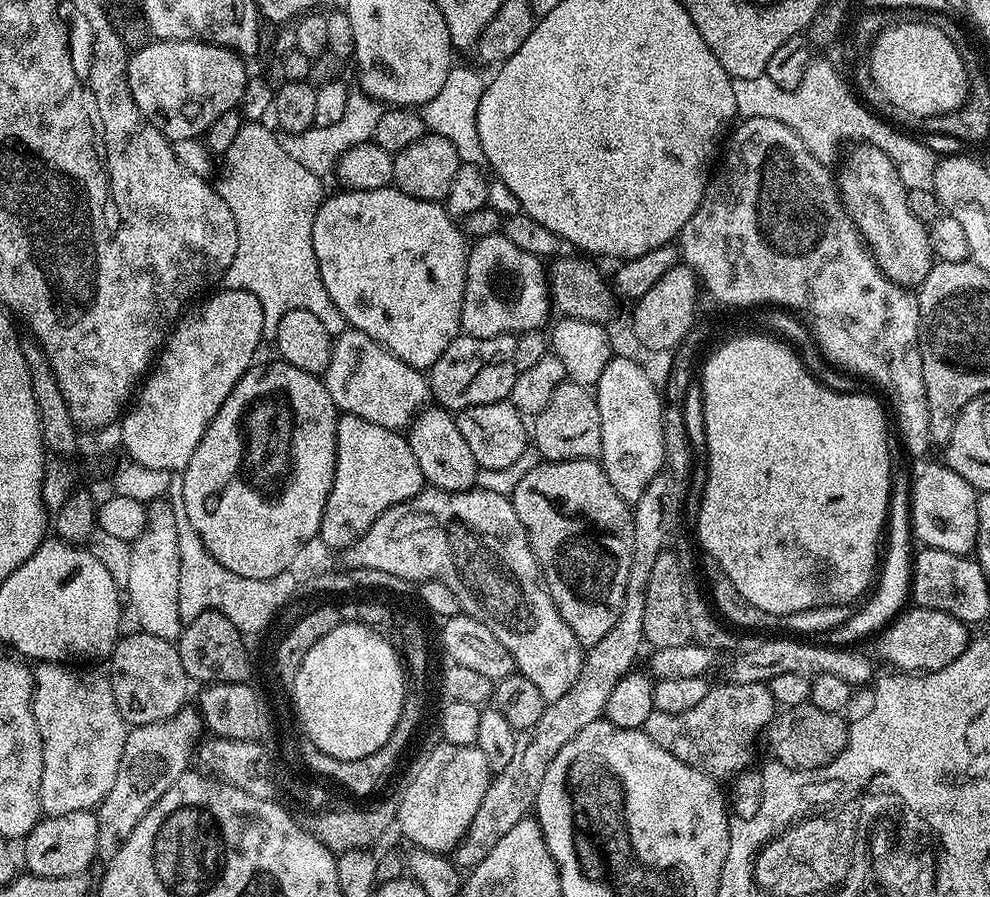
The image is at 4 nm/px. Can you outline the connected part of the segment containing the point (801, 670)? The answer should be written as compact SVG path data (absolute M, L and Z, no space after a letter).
M764 640L761 644L754 645L749 652L733 658L727 679L734 684L768 684L778 674L800 674L809 678L820 674L834 674L851 686L857 686L873 679L873 657L856 651L860 650L853 650L848 646L833 646L827 642L807 644L804 640Z

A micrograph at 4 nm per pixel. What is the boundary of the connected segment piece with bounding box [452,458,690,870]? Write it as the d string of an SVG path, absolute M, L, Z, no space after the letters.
M672 458L667 459L659 473L647 484L646 490L634 502L634 540L631 542L630 571L618 621L614 622L614 626L600 642L589 647L585 653L582 670L579 671L578 678L570 690L545 705L542 716L534 726L517 732L513 755L508 765L491 777L482 803L467 828L467 834L453 851L452 858L457 867L470 870L477 865L502 835L533 811L550 762L557 756L558 751L562 750L562 746L572 741L590 722L603 717L606 701L610 698L614 686L633 669L633 662L645 641L642 623L650 572L654 568L656 557L667 545L665 542L670 532L680 520L690 488L689 476L684 463Z

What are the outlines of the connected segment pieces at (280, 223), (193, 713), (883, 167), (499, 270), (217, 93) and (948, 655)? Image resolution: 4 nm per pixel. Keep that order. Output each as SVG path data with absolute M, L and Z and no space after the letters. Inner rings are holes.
M264 122L241 123L234 142L230 142L230 150L222 154L224 181L218 184L218 191L226 206L230 206L230 214L234 214L234 222L238 226L238 250L234 254L232 265L224 271L223 283L230 288L246 290L254 294L258 302L262 302L265 333L274 334L278 330L282 314L290 310L310 310L310 314L314 314L314 318L318 318L318 322L322 322L328 332L339 334L344 331L346 321L342 310L334 306L334 298L326 294L312 241L316 210L326 199L324 184L320 181L323 179L294 162L282 150L281 137L266 125Z
M192 706L181 708L169 720L129 727L128 737L122 746L122 758L118 762L118 774L114 774L114 786L110 786L106 798L95 809L98 822L96 854L101 861L112 860L114 854L118 854L126 838L134 834L134 826L142 822L154 802L158 802L158 798L162 798L162 794L166 794L166 790L170 790L170 786L189 771L188 759L191 756L193 759L194 749L201 739L200 732L200 713Z
M867 142L857 143L853 148L856 149L845 158L844 165L841 166L840 172L838 168L836 176L836 187L841 200L844 201L844 207L848 209L850 218L855 222L857 232L868 245L876 265L896 284L919 286L923 284L926 274L930 274L934 257L926 225L911 213L909 189L905 188L895 162L881 148L875 148Z
M497 234L477 239L468 248L466 286L460 315L463 335L494 338L543 329L550 311L546 264L526 250L518 250L507 236Z
M202 40L151 43L128 57L128 89L144 121L157 128L169 142L203 137L222 114L239 105L250 72L244 69L245 61L232 49L205 44Z
M909 607L875 637L875 655L893 664L893 669L904 674L927 674L942 670L942 666L950 666L954 658L966 650L970 643L969 625L963 624L958 618L933 608ZM912 608L912 609L911 609ZM909 611L909 612L908 612Z

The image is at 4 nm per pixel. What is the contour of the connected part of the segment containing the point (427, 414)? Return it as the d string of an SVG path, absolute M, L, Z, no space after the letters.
M429 406L422 415L413 420L406 432L410 450L414 450L414 458L418 458L418 466L422 470L425 481L433 488L441 488L447 492L465 492L468 488L477 487L476 472L478 465L474 454L470 454L470 446L466 446L466 438L462 438L462 430L458 430L456 418L446 408Z

